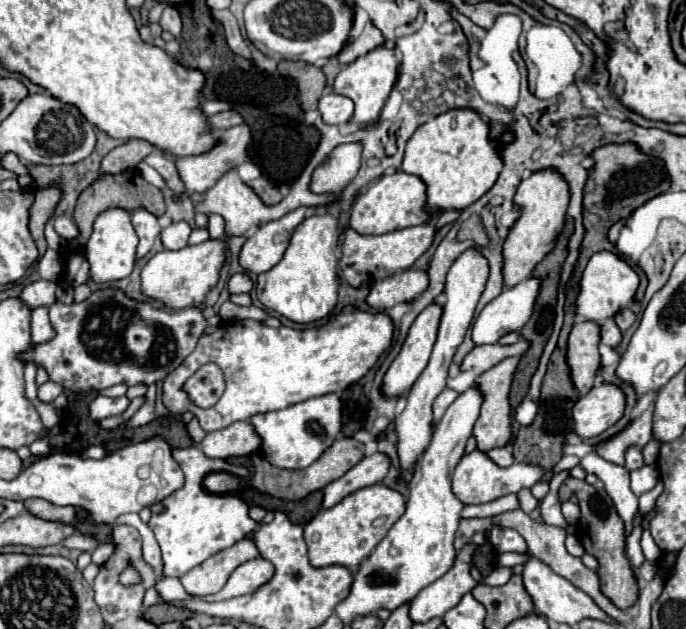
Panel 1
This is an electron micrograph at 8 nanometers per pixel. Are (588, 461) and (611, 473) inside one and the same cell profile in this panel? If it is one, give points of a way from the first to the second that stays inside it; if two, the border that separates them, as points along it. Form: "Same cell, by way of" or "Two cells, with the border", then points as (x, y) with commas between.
Same cell, by way of (600, 466)

